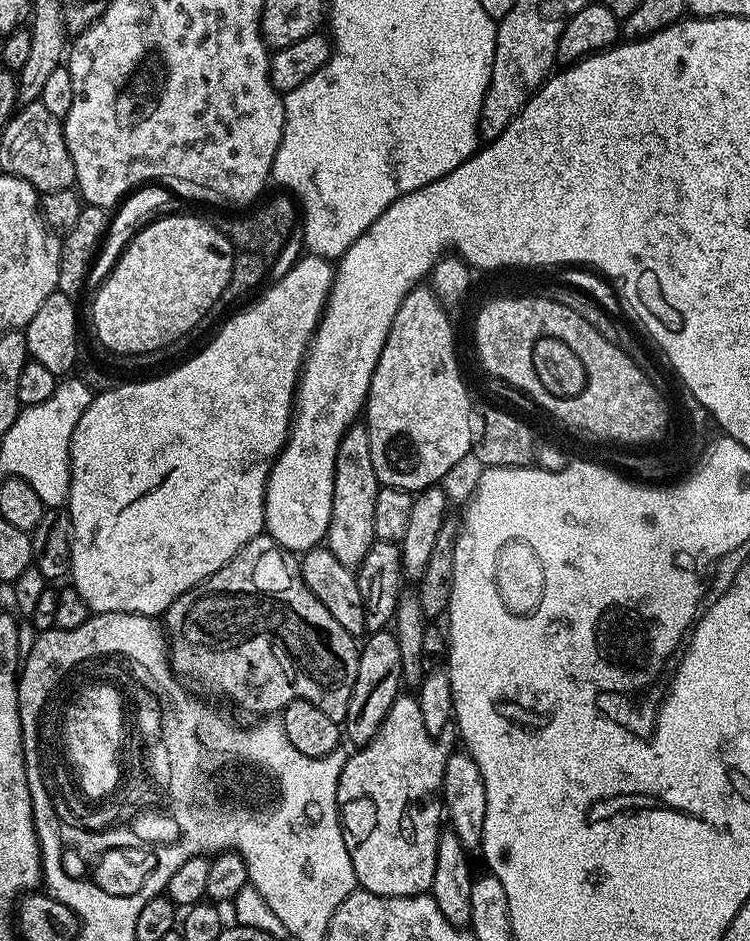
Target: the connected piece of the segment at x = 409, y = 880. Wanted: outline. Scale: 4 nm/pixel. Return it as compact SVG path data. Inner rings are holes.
M401 694L396 697L394 706L390 706L390 714L386 714L376 737L345 759L338 792L340 826L344 829L346 850L354 866L357 885L365 892L379 896L423 896L431 889L442 833L446 759L445 753L440 753L434 744L434 738L422 723L419 701L413 695Z

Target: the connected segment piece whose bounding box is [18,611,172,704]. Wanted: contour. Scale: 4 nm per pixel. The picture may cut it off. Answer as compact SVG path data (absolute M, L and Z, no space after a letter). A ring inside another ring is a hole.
M106 611L93 613L80 626L62 629L55 626L40 633L33 642L29 652L27 649L18 677L18 696L24 696L24 704L32 704L32 700L40 700L40 692L48 692L60 675L73 661L80 656L88 656L88 652L120 651L127 653L128 660L136 660L142 667L151 672L167 672L172 668L170 663L170 646L163 623L151 616L136 615L133 612Z

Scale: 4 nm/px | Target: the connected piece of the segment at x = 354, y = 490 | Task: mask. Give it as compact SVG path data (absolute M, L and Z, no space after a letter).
M357 422L348 429L338 446L338 462L334 466L334 502L330 506L330 526L326 546L342 562L342 566L356 570L366 558L376 539L374 530L374 502L381 490L381 482L370 462L370 438L367 427Z

